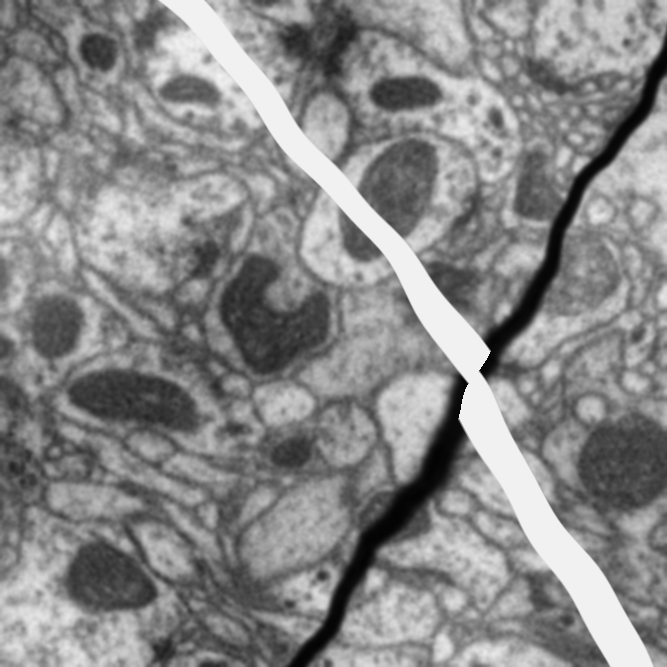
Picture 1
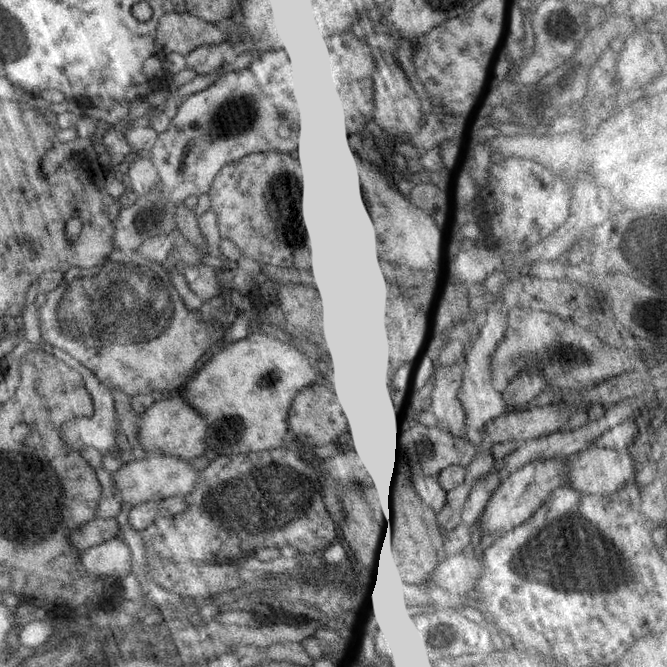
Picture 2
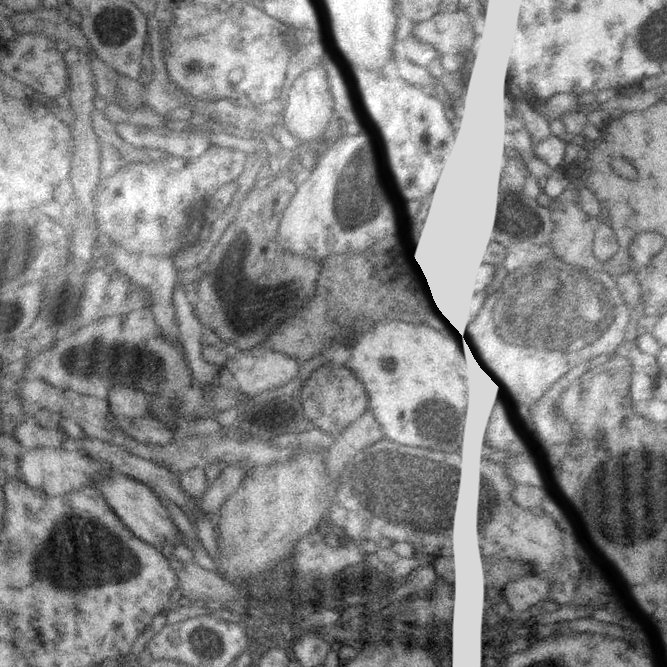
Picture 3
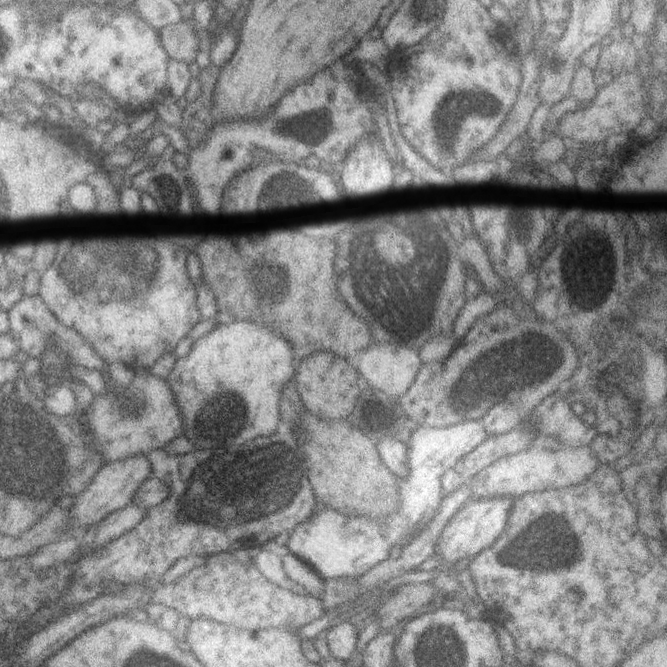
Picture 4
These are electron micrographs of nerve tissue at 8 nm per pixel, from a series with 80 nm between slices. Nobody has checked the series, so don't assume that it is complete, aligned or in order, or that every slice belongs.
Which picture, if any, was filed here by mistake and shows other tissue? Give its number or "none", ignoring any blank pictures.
none

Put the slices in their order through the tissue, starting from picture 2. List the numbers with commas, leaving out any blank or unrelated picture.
2, 3, 1, 4

